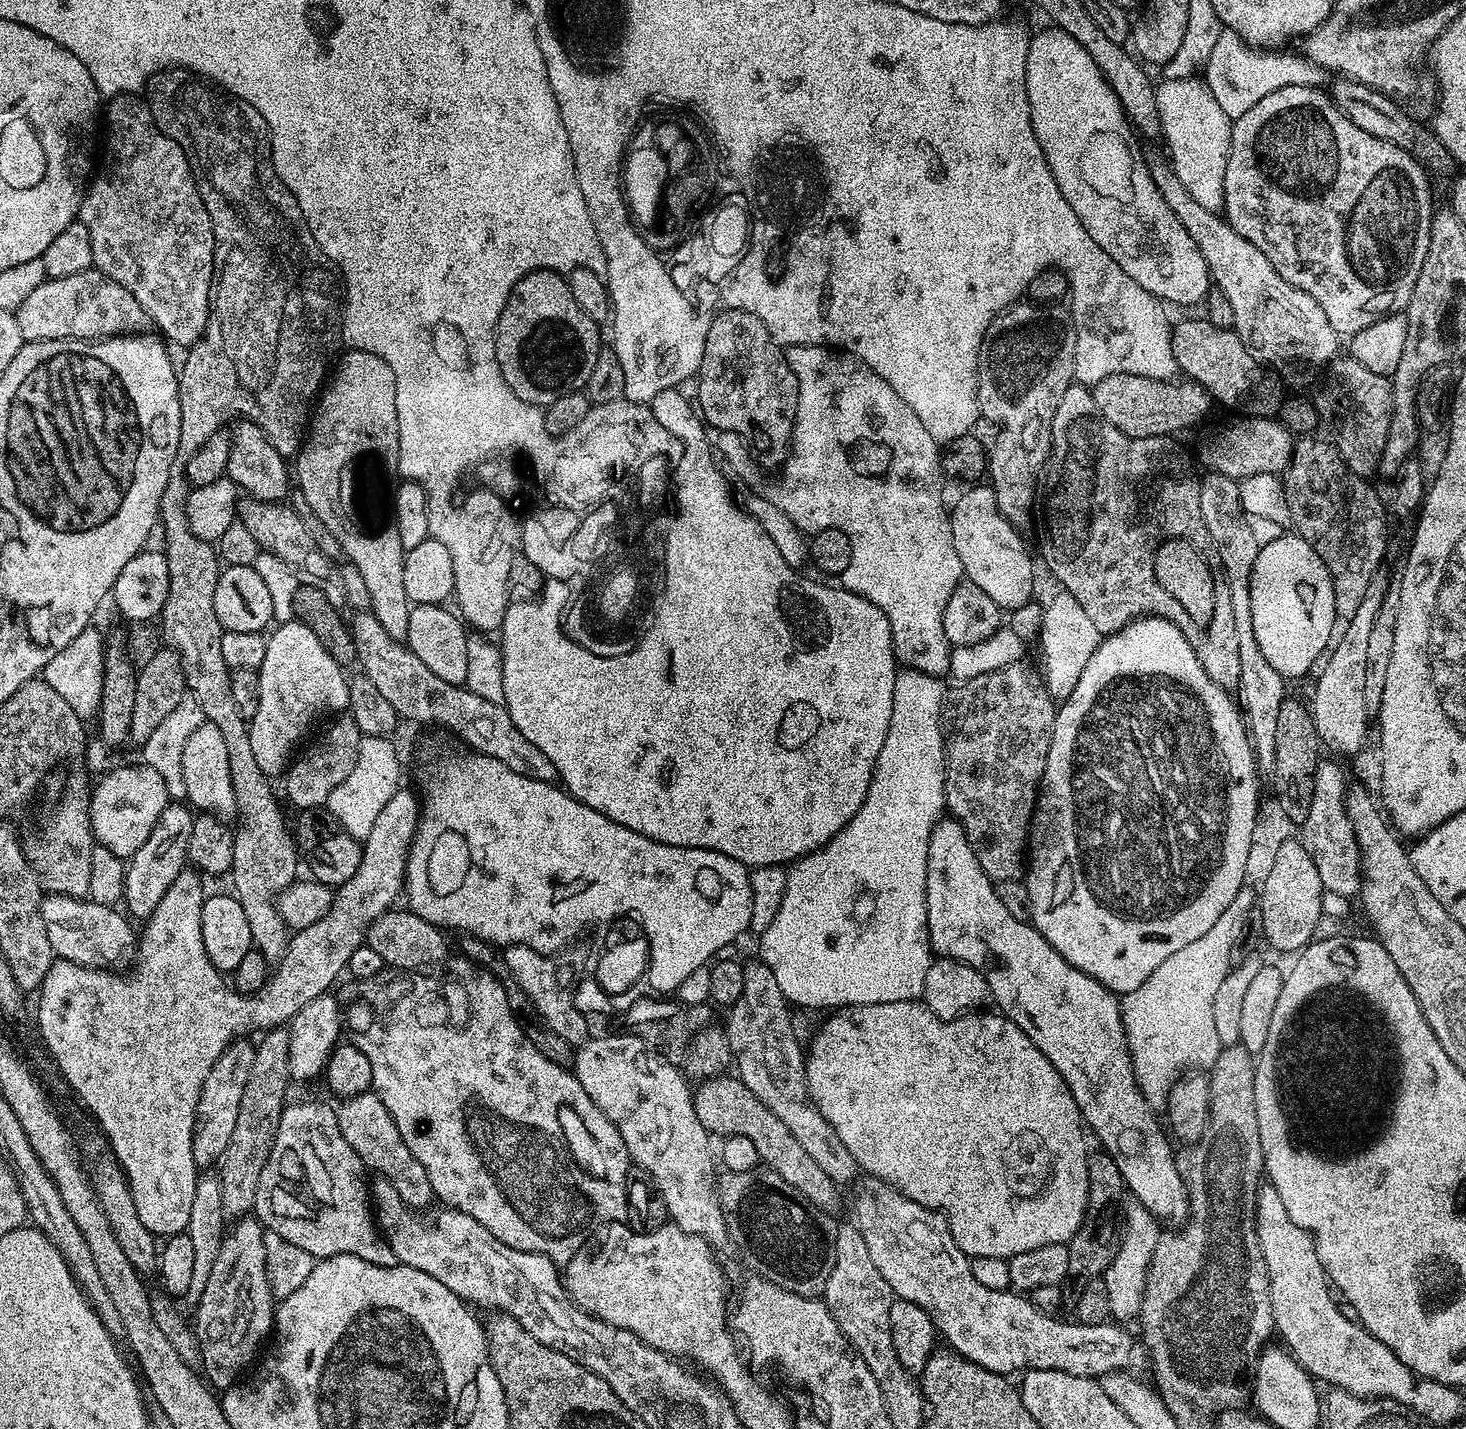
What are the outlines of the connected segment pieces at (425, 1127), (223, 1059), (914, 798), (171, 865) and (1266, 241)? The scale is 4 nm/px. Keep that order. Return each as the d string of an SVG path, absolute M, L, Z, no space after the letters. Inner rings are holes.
M456 960L441 976L428 976L424 970L385 970L379 972L372 980L362 980L355 985L356 997L352 1005L346 1008L346 1032L350 1035L350 1043L358 1046L362 1054L370 1062L372 1071L371 1091L390 1110L390 1118L394 1118L394 1126L398 1126L398 1134L402 1134L402 1142L410 1146L410 1154L422 1162L426 1174L430 1178L433 1197L449 1208L456 1208L462 1214L470 1214L470 1218L478 1218L498 1242L506 1242L514 1250L537 1252L548 1256L557 1266L568 1266L577 1259L576 1251L588 1240L588 1231L595 1224L608 1224L611 1220L623 1221L628 1215L628 1199L626 1198L626 1182L630 1161L628 1151L618 1134L616 1127L594 1106L590 1094L582 1090L575 1075L568 1072L560 1064L555 1064L548 1056L543 1056L536 1049L536 1044L524 1033L522 1025L516 1021L512 1013L512 1004L508 1001L508 992L504 984L492 972L487 972L480 964L472 960ZM532 1172L556 1174L556 1206L554 1198L548 1196L548 1190L538 1190L540 1186L528 1186L528 1178Z
M241 1038L232 1041L230 1046L210 1066L210 1074L206 1074L206 1082L200 1091L196 1107L196 1121L192 1131L192 1149L197 1169L208 1170L223 1156L230 1142L230 1134L234 1130L234 1122L238 1119L238 1106L242 1103L242 1090L246 1086L246 1078L250 1078L250 1066L254 1066L256 1053L253 1041Z
M901 667L894 682L894 710L890 714L890 730L886 734L886 742L882 746L882 754L878 754L878 762L874 766L874 774L870 782L870 790L854 818L841 830L829 844L811 852L809 856L801 856L787 869L788 881L786 894L782 894L782 906L778 906L778 914L774 914L774 922L759 933L759 959L774 974L775 981L782 989L782 994L789 1005L800 1008L828 1008L839 1010L852 1006L881 1004L882 1002L906 1002L920 1000L926 986L926 970L930 970L934 959L932 945L928 942L928 923L926 922L926 862L930 834L936 821L941 819L944 807L944 730L940 726L940 715L944 709L946 695L945 681L938 676L922 674L913 668Z
M170 802L159 815L158 822L146 842L139 847L127 863L124 874L124 894L122 897L127 913L133 918L147 920L152 916L162 895L173 885L174 880L185 871L190 840L190 830L193 829L195 815L183 803Z
M1282 86L1282 90L1274 90L1266 94L1266 98L1254 102L1254 106L1250 106L1250 110L1246 110L1246 114L1242 114L1233 123L1229 146L1222 209L1224 219L1242 238L1262 250L1274 270L1286 282L1310 294L1310 297L1322 306L1330 324L1341 337L1350 338L1358 330L1366 330L1366 326L1370 326L1373 320L1400 314L1407 309L1414 282L1418 282L1418 274L1422 274L1422 262L1426 262L1426 250L1430 250L1430 226L1434 215L1432 188L1428 185L1430 176L1423 164L1390 141L1383 141L1382 138L1360 130L1346 114L1336 108L1327 91L1310 86Z

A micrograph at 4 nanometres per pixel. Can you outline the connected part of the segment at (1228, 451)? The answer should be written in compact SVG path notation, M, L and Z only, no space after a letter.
M1267 416L1236 418L1233 424L1226 425L1213 440L1201 446L1200 456L1205 469L1242 481L1256 474L1283 473L1292 457L1293 443L1293 433L1279 419Z

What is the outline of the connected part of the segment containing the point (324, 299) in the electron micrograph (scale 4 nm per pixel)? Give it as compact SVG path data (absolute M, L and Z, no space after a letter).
M165 68L157 72L148 81L147 92L146 103L152 111L154 122L171 140L178 142L178 146L182 146L182 150L190 162L192 177L196 180L200 197L210 214L210 222L214 230L212 292L208 296L206 330L203 336L187 349L188 357L185 358L184 365L181 363L178 368L178 379L180 381L180 452L184 454L196 452L210 438L210 434L219 432L225 427L224 423L227 420L233 419L232 421L235 421L237 418L243 418L252 424L257 424L262 430L262 434L266 434L266 438L274 446L274 450L278 450L278 454L282 454L286 458L295 457L304 442L306 429L310 423L310 413L314 408L314 401L325 383L326 373L329 371L328 359L332 355L334 355L333 357L337 355L336 343L339 345L342 340L342 296L338 291L337 273L331 267L326 266L325 258L310 234L308 223L304 220L304 215L294 198L294 194L290 194L290 190L284 185L282 178L278 178L276 167L272 164L272 146L268 143L268 127L262 118L262 114L258 114L258 110L254 110L254 106L221 94L215 87L209 86L201 77L189 72L186 68Z

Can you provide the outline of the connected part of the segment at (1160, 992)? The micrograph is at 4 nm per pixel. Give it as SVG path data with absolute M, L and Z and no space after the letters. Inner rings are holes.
M1245 886L1238 890L1234 902L1222 910L1222 915L1190 946L1182 946L1175 954L1170 954L1138 990L1123 993L1120 1000L1120 1013L1124 1023L1124 1033L1128 1039L1128 1049L1132 1055L1132 1065L1136 1075L1136 1085L1142 1090L1148 1105L1154 1110L1160 1110L1168 1103L1168 1095L1172 1087L1181 1079L1185 1070L1210 1070L1220 1053L1221 1044L1214 1027L1214 994L1218 991L1222 978L1226 978L1228 969L1233 967L1232 951L1236 948L1236 939L1240 936L1240 927L1248 915L1253 915L1258 904L1258 892L1255 887Z

